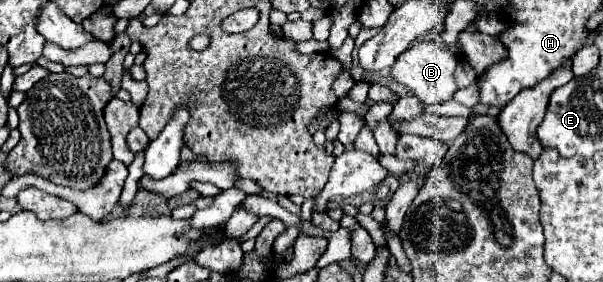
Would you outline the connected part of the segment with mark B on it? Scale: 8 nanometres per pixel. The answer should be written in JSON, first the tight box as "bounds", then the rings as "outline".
{"bounds":[390,41,458,103],"outline":[[[418,41],[414,47],[410,47],[398,55],[396,63],[392,65],[390,77],[396,79],[398,83],[406,85],[424,103],[444,103],[448,99],[452,99],[454,91],[458,89],[454,83],[456,63],[458,63],[458,59],[448,49],[442,49],[432,41]]]}

